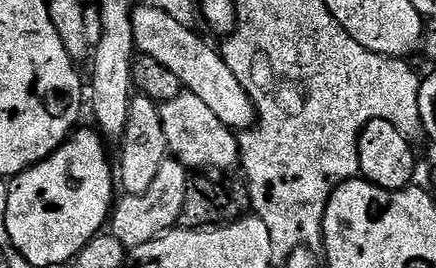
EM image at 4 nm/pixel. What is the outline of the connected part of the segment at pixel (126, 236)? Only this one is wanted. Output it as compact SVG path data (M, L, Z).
M166 158L159 166L155 180L151 182L151 186L147 190L143 190L143 194L138 196L122 195L116 201L111 213L111 235L126 250L132 250L147 242L157 240L164 232L170 231L181 219L183 198L187 194L189 178L190 173L178 160Z

